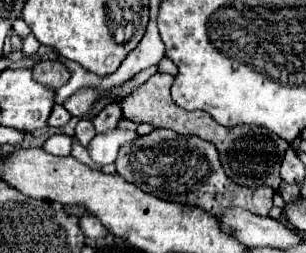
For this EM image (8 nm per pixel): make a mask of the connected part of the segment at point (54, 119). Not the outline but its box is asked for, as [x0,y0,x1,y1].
[47,106,71,126]

